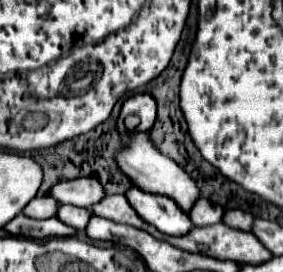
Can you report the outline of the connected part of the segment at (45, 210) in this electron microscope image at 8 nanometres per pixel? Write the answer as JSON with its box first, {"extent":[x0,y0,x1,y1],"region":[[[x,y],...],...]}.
{"extent":[23,196,61,218],"region":[[[41,196],[41,198],[33,198],[33,200],[25,206],[23,214],[31,216],[31,218],[51,218],[51,216],[57,214],[59,206],[61,206],[61,204],[59,204],[55,198],[51,198],[51,196]]]}

